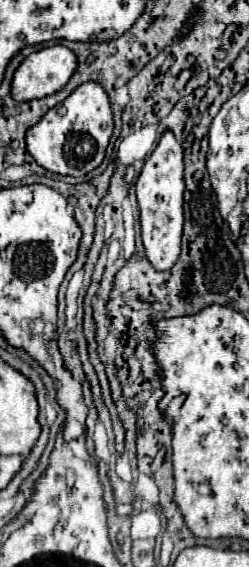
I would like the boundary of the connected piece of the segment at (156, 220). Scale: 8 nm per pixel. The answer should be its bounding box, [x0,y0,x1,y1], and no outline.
[136,131,184,269]

